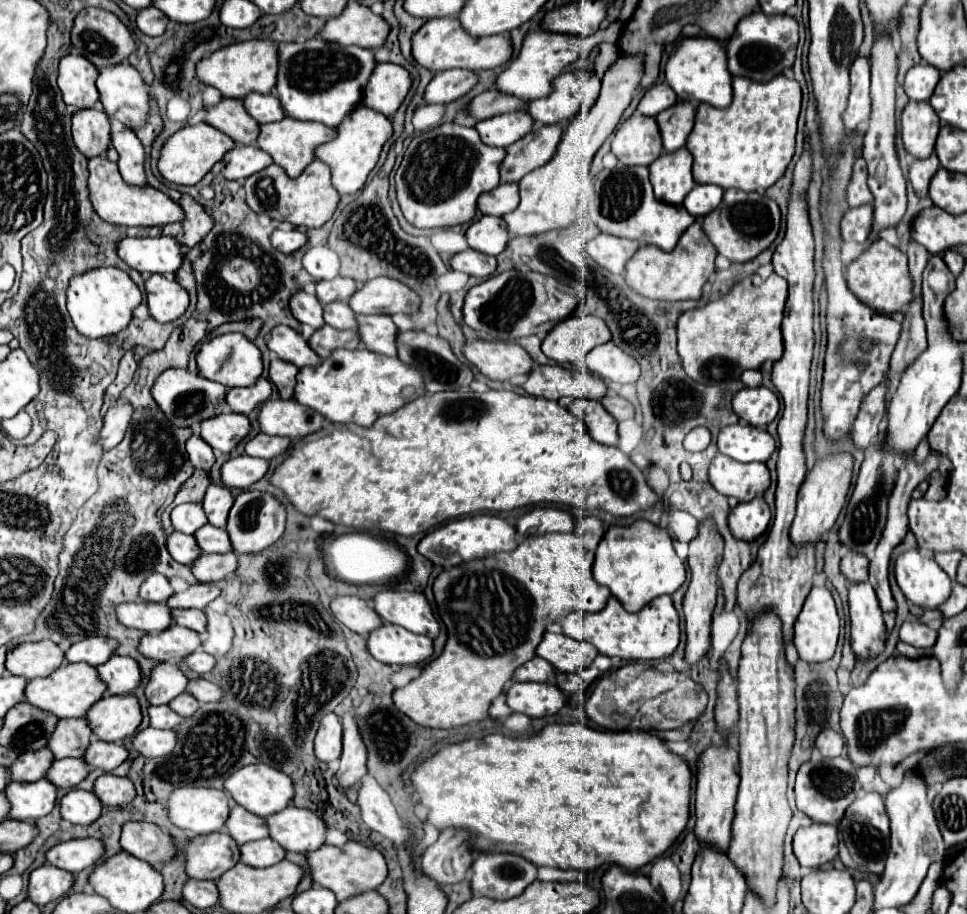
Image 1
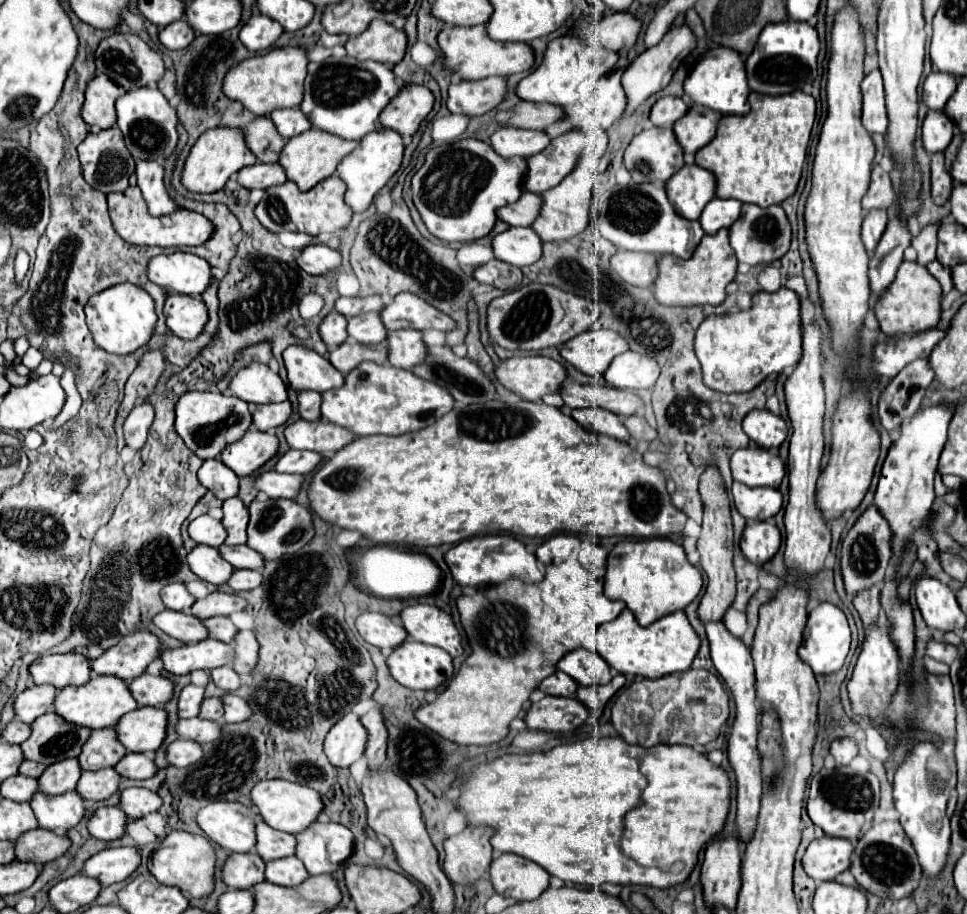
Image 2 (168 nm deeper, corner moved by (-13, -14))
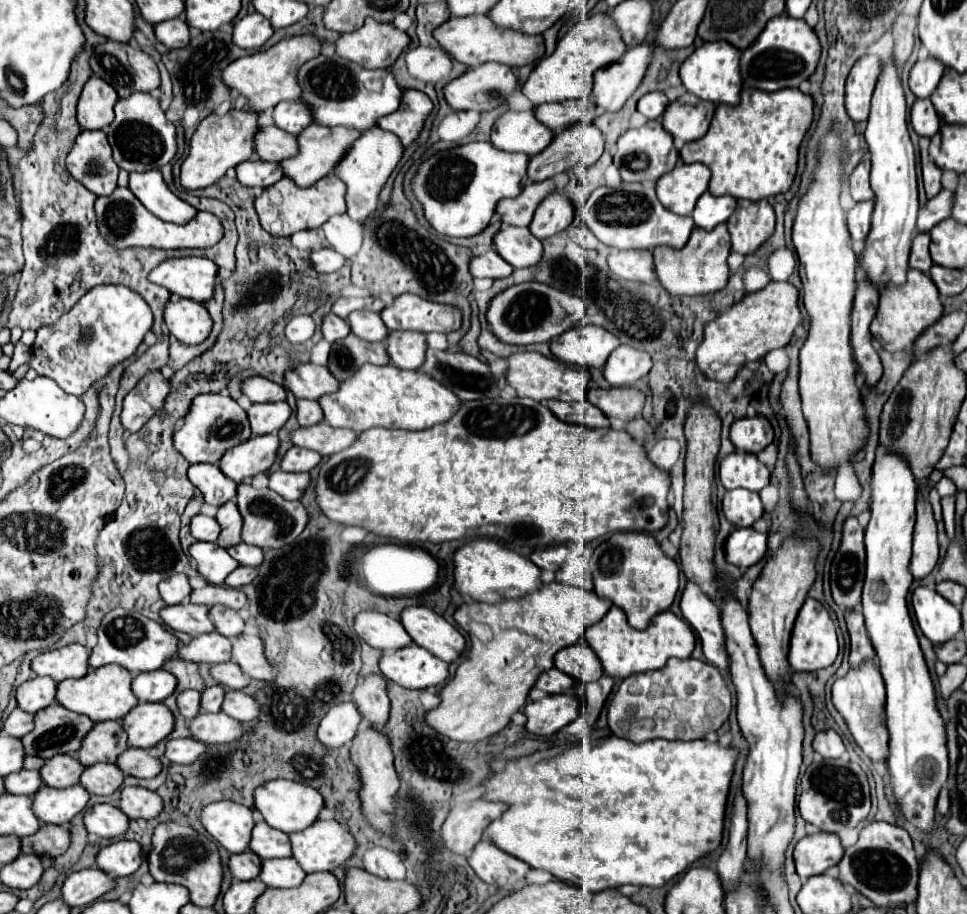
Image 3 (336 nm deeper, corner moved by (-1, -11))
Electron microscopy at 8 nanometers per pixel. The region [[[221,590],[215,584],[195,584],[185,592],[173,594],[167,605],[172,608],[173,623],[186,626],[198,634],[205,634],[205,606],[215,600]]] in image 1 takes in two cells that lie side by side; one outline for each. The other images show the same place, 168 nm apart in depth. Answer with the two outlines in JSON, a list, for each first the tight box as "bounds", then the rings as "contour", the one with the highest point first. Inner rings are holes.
[{"bounds":[167,582,221,609],"contour":[[[199,582],[195,586],[189,587],[189,590],[185,590],[185,592],[173,594],[171,598],[168,598],[167,605],[172,609],[205,609],[205,606],[211,600],[215,600],[219,594],[221,594],[221,590],[215,584],[201,584]]]},{"bounds":[172,609,205,634],"contour":[[[172,609],[173,623],[186,626],[198,634],[205,634],[205,611],[204,609]]]}]

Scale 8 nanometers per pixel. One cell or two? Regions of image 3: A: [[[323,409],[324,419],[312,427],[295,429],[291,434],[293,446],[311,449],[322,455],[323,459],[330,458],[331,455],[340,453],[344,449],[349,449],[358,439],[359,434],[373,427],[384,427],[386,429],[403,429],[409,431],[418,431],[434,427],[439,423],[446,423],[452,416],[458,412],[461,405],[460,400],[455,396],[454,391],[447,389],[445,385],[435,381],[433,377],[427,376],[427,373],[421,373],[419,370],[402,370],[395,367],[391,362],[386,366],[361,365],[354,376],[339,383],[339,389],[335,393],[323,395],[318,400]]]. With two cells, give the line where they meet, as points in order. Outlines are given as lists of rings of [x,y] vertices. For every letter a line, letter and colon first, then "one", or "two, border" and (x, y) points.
A: two, border (323, 421), (331, 426), (351, 428), (358, 434)

